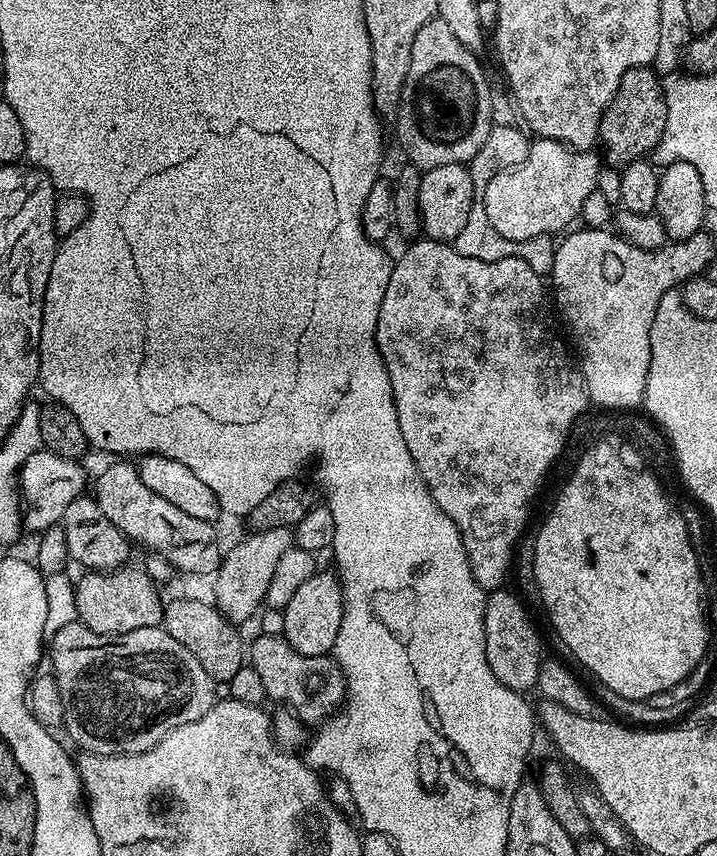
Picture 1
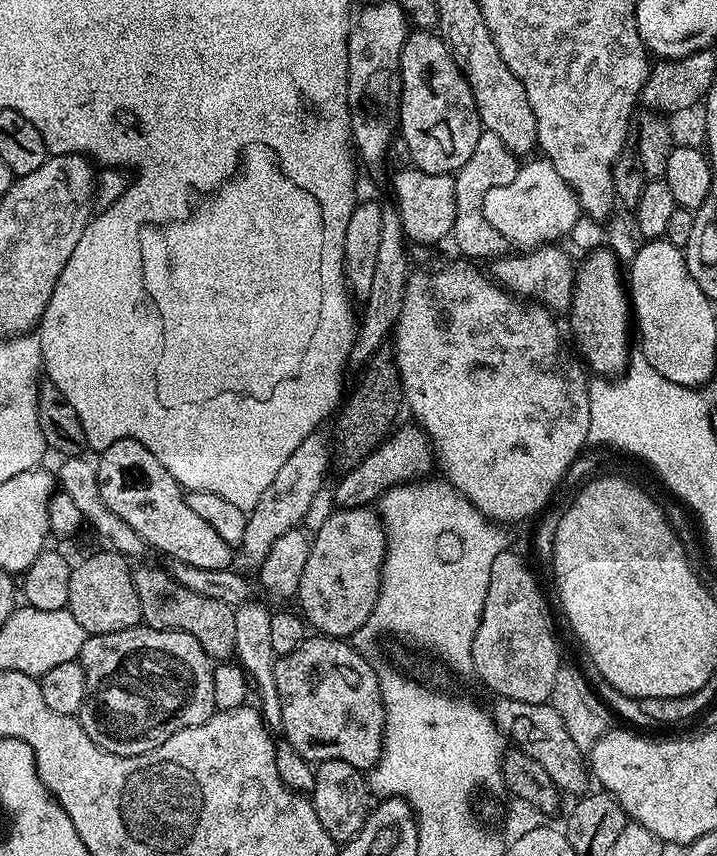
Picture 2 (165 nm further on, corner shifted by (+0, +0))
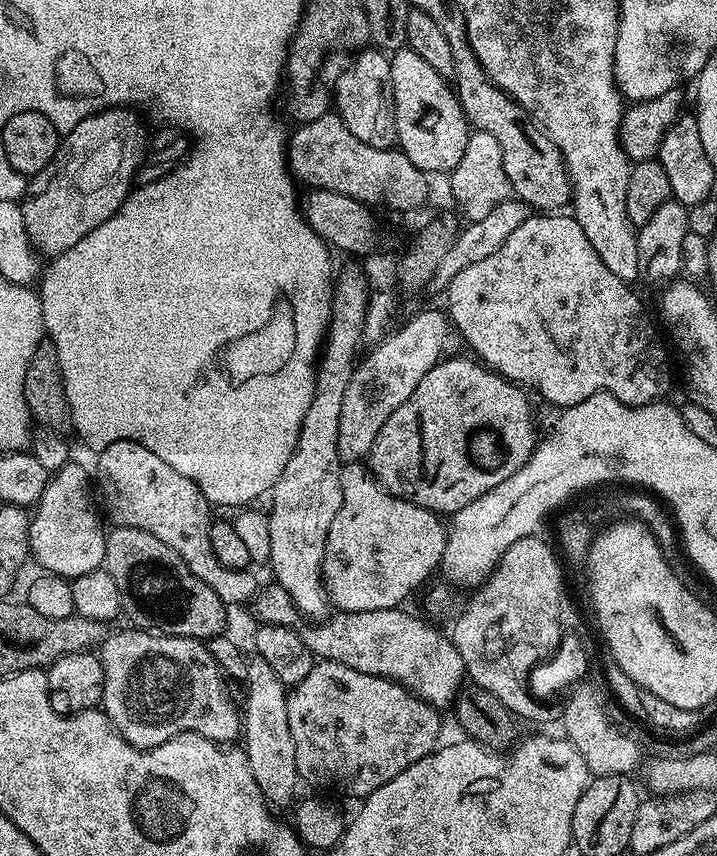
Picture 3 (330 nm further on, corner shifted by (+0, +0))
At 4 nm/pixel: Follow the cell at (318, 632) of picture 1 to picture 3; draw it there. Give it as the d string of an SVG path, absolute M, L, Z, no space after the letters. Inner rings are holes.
M345 463L340 469L340 485L342 506L338 506L334 522L330 522L330 534L326 538L326 550L322 558L324 589L328 592L329 605L342 612L399 608L415 588L423 589L429 583L428 575L435 568L437 571L441 567L448 537L445 521L440 521L443 519L435 512L390 494L372 477L363 463Z

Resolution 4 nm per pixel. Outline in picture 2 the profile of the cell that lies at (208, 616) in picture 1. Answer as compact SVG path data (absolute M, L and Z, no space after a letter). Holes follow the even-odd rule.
M144 564L133 571L134 590L138 590L138 606L141 621L147 627L173 632L185 632L190 638L198 638L198 646L206 650L208 659L213 662L224 662L235 653L234 646L234 609L226 602L214 602L214 598L205 598L186 590L172 578L171 571Z

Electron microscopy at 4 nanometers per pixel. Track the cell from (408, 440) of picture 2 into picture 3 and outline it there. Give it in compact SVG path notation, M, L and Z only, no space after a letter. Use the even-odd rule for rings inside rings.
M441 359L439 364L434 365L422 378L422 382L418 382L414 394L410 394L410 398L406 398L406 402L402 402L402 406L398 406L398 410L394 410L394 414L390 414L390 418L386 418L386 426L382 426L382 430L378 430L378 438L374 438L374 446L366 457L368 471L386 491L437 514L451 514L462 510L462 506L470 506L470 502L474 502L474 498L482 498L482 494L494 490L494 486L498 486L498 482L506 482L506 478L510 478L510 474L514 474L528 461L538 443L536 420L532 417L532 404L528 401L529 393L521 385L512 383L499 372L492 371L491 368L475 359L472 359L473 361L448 359Z

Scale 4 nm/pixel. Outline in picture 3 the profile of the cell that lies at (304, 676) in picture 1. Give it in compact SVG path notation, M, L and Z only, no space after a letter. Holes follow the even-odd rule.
M317 659L310 674L302 682L291 685L286 702L286 718L290 718L290 738L294 738L296 774L301 781L316 788L329 788L344 796L363 798L374 794L378 786L386 786L390 778L398 778L406 766L429 756L437 747L441 713L425 700L419 700L397 680L362 674L342 666L342 662Z

